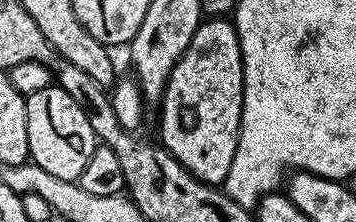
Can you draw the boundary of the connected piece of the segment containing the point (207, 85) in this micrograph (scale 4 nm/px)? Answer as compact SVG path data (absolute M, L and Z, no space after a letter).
M207 17L200 22L197 33L193 33L193 41L189 41L189 49L185 49L181 61L173 65L173 73L169 73L169 81L157 110L158 138L168 153L177 157L177 161L181 161L181 165L185 165L185 169L189 169L189 173L203 183L226 184L233 165L233 153L237 153L239 122L243 112L243 54L239 48L239 34L230 18Z

